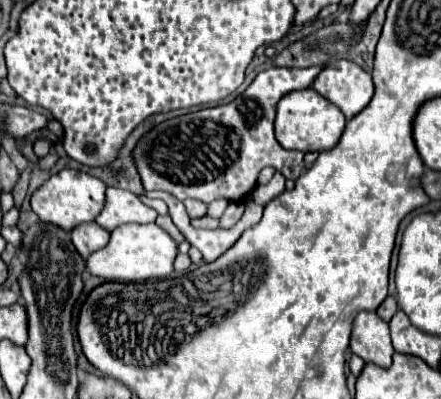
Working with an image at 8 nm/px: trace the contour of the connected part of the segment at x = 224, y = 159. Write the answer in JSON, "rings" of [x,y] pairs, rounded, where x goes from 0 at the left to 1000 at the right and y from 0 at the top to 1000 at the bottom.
{"rings":[[[723,163],[696,173],[605,173],[524,258],[370,303],[315,353],[302,383],[315,439],[361,444],[361,479],[383,479],[401,499],[438,494],[460,509],[478,509],[483,499],[515,499],[528,509],[556,504],[583,464],[587,429],[610,414],[669,454],[692,424],[689,383],[651,378],[628,358],[615,323],[624,263],[642,238],[705,218],[723,178]]]}

